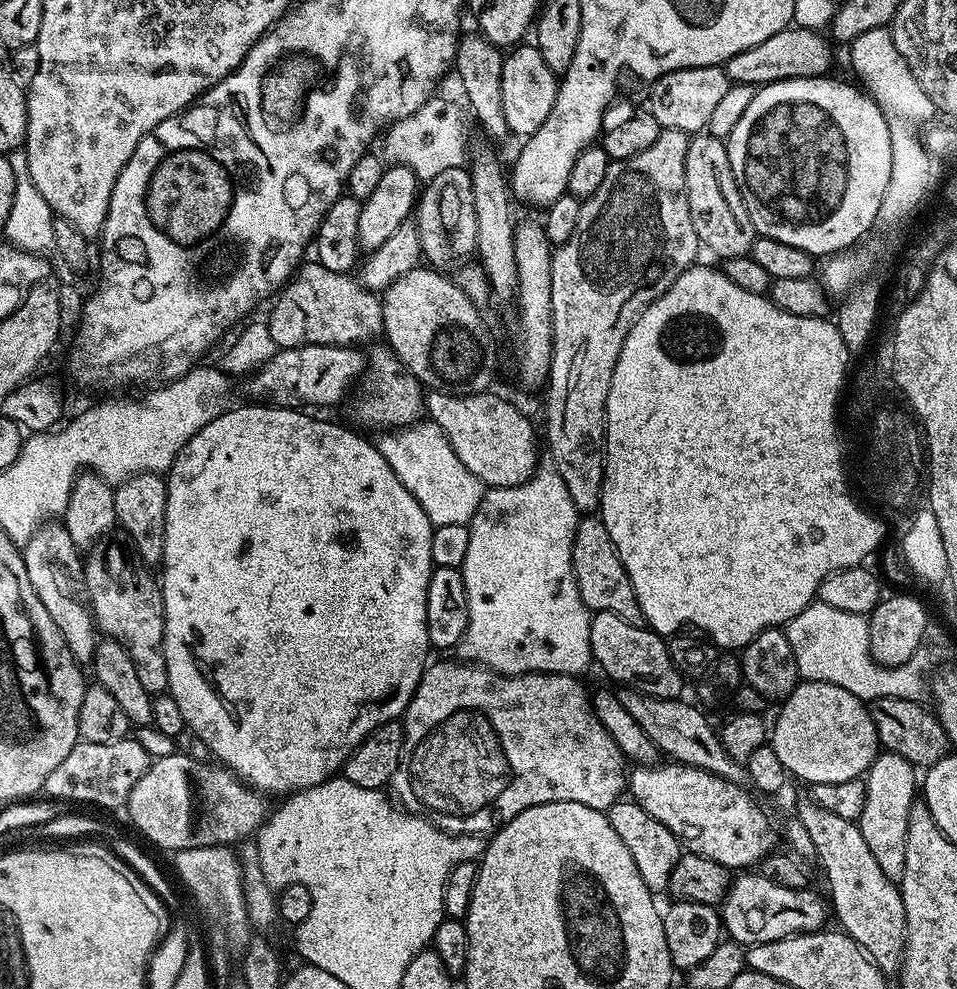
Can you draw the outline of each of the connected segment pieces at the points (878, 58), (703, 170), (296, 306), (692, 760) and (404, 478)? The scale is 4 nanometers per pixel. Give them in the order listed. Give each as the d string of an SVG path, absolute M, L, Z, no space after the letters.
M887 27L858 34L858 38L852 40L850 51L857 74L872 87L871 95L881 107L887 108L890 112L892 110L898 116L905 116L908 120L928 122L933 119L931 116L934 116L934 109L930 98L926 98L922 86L918 86L918 78L914 78L910 66L906 66L906 58L898 54L892 33Z
M696 134L689 139L686 150L686 194L690 206L690 222L698 234L701 245L724 260L746 256L752 251L752 241L758 233L746 214L742 194L730 166L727 143L711 134Z
M318 262L305 263L284 285L275 297L272 317L266 320L277 349L301 348L307 344L339 344L341 346L365 346L371 340L384 336L384 306L379 295L368 291L359 279L334 270L326 270Z
M635 690L621 691L619 697L622 706L630 710L634 722L638 722L642 730L646 730L646 734L655 742L657 749L663 755L664 752L668 755L665 757L671 758L678 764L688 764L691 768L706 770L743 788L751 783L747 767L741 761L734 759L722 746L719 733L715 727L710 726L695 703L687 704L684 698L660 700L657 696L645 696Z
M431 422L409 424L407 428L384 430L380 437L375 437L376 449L390 462L394 474L410 490L410 494L422 506L428 521L432 525L454 526L455 524L471 524L478 510L485 489L480 479L462 462L458 462L458 454L454 454L454 446L442 434L442 430Z

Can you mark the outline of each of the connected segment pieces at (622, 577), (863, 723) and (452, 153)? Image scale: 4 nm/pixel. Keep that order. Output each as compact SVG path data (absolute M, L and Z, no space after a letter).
M584 514L576 521L572 539L572 573L578 586L578 594L589 612L618 614L618 618L630 622L630 626L645 627L644 615L638 606L634 586L618 558L616 548L610 542L610 534L600 521L599 515Z
M804 680L789 693L776 725L770 728L770 743L784 769L805 785L842 783L859 780L878 755L874 724L870 722L865 701L850 690L821 680Z
M440 99L425 104L408 119L396 121L392 125L396 132L390 127L387 129L392 135L392 150L404 152L398 156L399 163L413 168L420 178L437 176L451 168L463 168L466 164L464 151L468 148L468 128L464 125L464 116L458 105Z

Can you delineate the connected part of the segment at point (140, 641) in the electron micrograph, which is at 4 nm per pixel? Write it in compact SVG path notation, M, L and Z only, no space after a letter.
M112 544L109 546L105 552L97 551L95 554L97 556L92 556L88 560L88 565L84 568L84 584L83 587L86 589L86 600L90 605L93 616L96 617L96 622L101 633L107 634L109 637L116 639L122 646L126 646L126 650L130 654L130 658L134 662L134 670L138 670L138 678L142 678L142 686L146 686L146 690L150 694L164 694L168 692L168 675L166 674L166 658L164 657L164 593L162 591L161 585L151 576L151 571L140 570L144 572L136 572L138 569L138 564L131 555L127 556L118 545Z

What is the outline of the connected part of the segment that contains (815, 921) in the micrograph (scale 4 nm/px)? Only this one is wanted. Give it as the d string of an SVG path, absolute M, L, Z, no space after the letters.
M748 870L743 874L737 875L740 876L731 881L729 883L728 889L724 894L724 899L722 901L722 928L725 933L728 932L733 941L741 946L751 946L754 944L765 944L766 942L774 942L775 940L781 940L782 938L786 938L787 936L797 936L800 932L814 932L825 927L824 924L824 908L826 912L826 906L820 902L819 898L815 896L814 893L808 892L809 890L801 890L798 888L787 888L786 886L778 886L774 882L770 882L770 878L766 878L765 876L757 874L755 871Z

